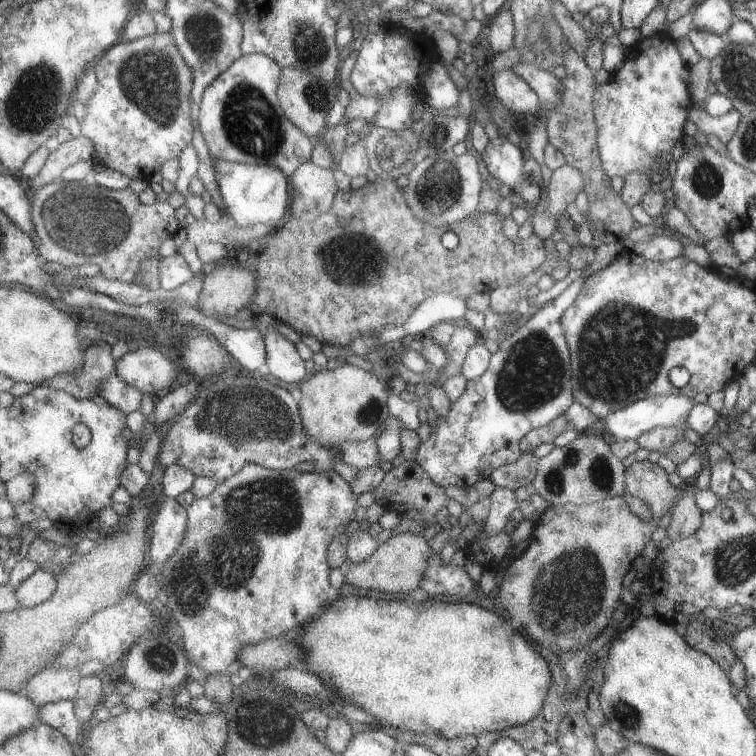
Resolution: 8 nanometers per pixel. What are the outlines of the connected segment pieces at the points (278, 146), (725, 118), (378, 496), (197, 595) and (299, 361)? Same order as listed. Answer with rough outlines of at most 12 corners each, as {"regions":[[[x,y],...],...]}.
{"regions":[[[243,54],[205,91],[214,168],[269,164],[291,177],[309,135],[279,101],[281,65]],[[691,105],[687,120],[723,144],[731,140],[741,114],[735,108],[717,117]],[[411,460],[372,493],[384,511],[425,527],[449,500]],[[247,465],[156,568],[188,657],[223,674],[329,604],[355,496]],[[270,328],[264,371],[298,387],[312,372],[296,344]]]}

